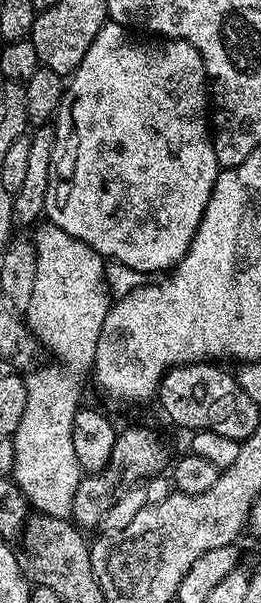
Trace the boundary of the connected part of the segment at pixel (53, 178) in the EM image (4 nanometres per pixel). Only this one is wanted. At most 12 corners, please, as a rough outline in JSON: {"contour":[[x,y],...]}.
{"contour":[[105,22],[67,81],[43,215],[147,274],[216,184],[190,42]]}

